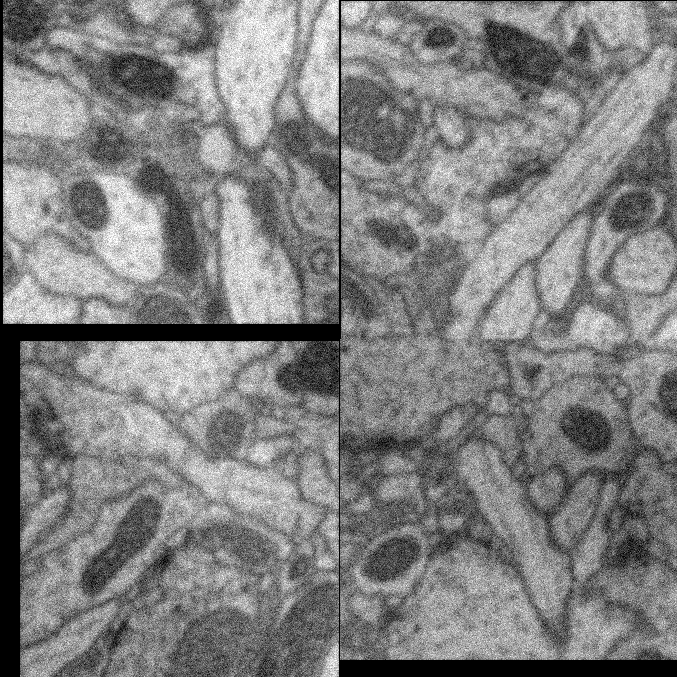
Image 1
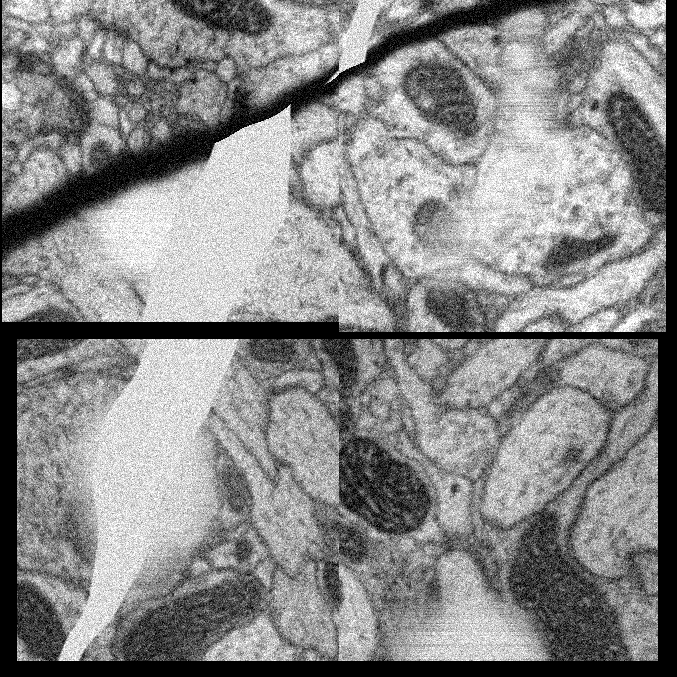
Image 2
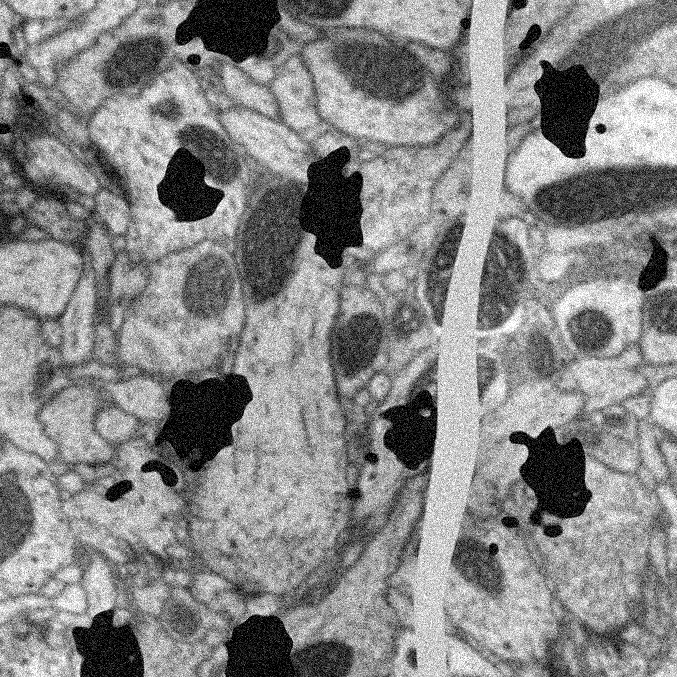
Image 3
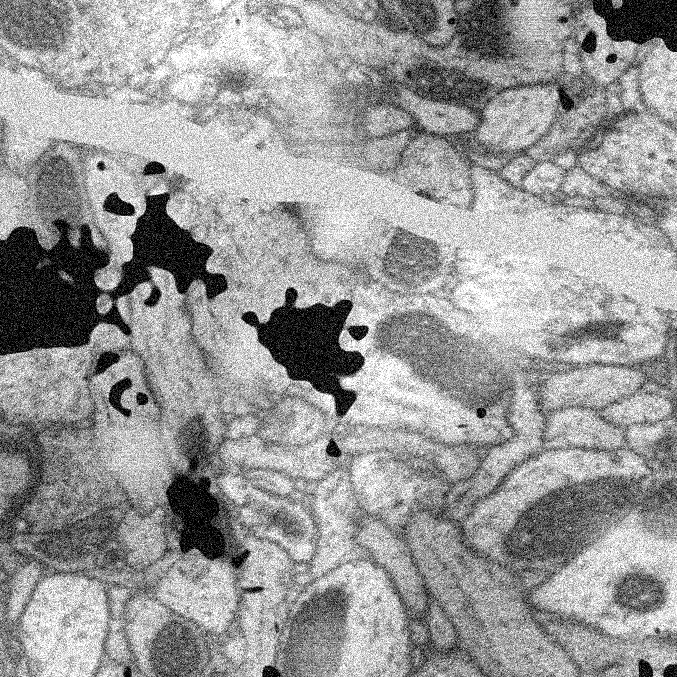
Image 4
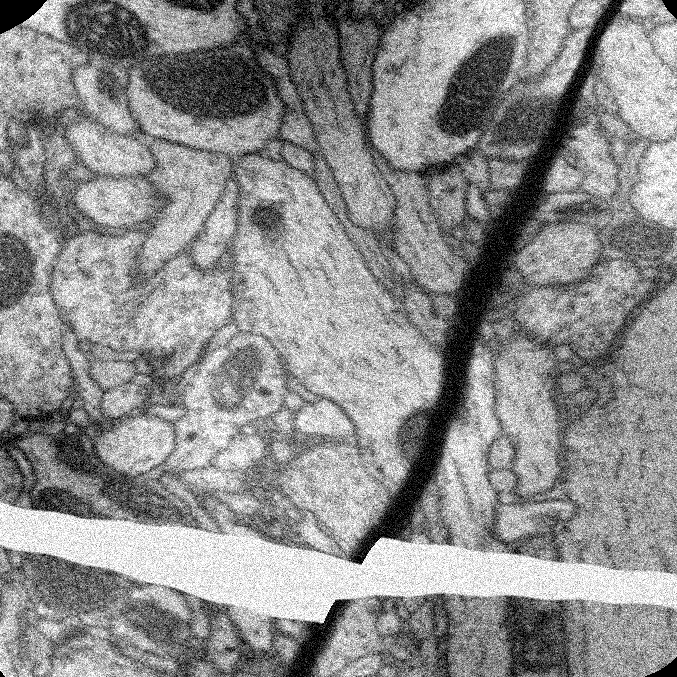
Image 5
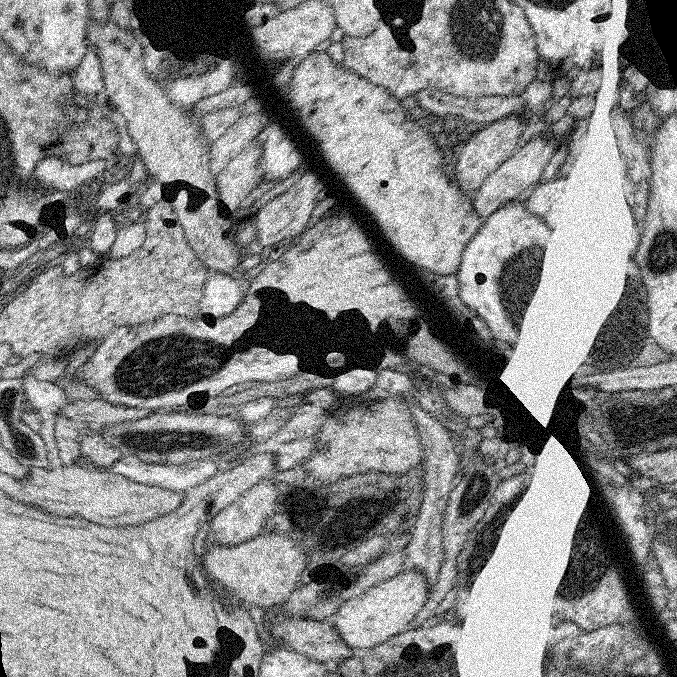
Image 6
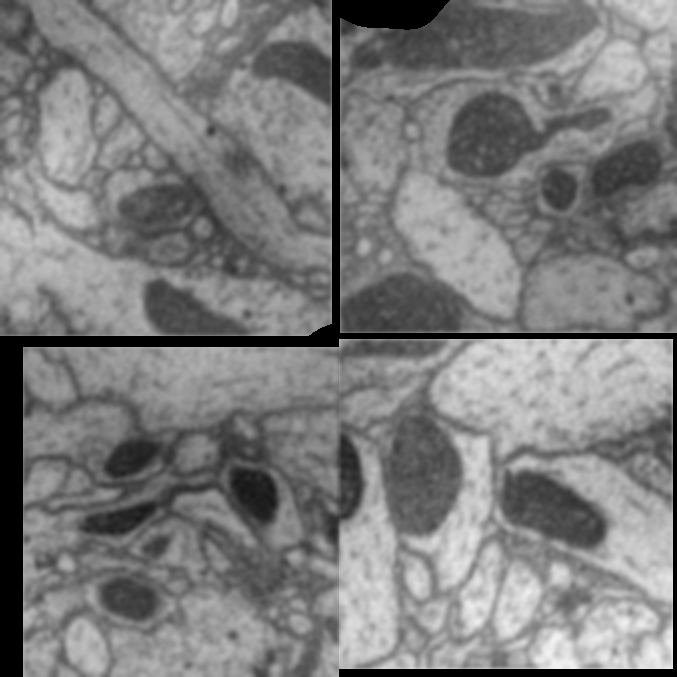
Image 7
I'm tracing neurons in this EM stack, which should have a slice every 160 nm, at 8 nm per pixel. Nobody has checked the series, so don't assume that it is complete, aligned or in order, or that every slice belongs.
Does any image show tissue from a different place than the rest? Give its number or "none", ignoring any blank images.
none

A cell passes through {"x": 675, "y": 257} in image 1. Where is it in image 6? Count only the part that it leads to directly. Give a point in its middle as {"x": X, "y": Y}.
{"x": 395, "y": 179}

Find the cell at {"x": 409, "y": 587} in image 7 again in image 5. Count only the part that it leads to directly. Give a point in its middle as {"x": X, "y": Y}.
{"x": 102, "y": 92}

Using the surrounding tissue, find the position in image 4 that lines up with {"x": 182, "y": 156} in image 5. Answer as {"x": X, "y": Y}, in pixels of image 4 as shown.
{"x": 586, "y": 430}

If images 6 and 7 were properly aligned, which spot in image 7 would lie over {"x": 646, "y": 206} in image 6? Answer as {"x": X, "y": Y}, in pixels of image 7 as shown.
{"x": 395, "y": 605}

